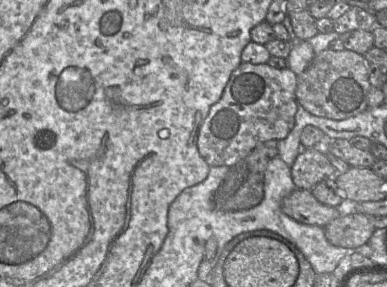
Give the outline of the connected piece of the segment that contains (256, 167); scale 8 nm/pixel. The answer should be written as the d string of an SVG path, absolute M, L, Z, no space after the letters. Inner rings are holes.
M277 139L268 140L230 167L216 193L216 207L231 211L244 210L262 200L265 169L268 162L278 155L278 143Z

